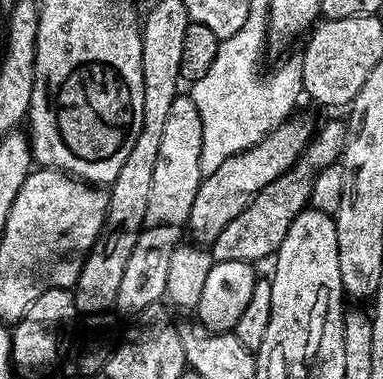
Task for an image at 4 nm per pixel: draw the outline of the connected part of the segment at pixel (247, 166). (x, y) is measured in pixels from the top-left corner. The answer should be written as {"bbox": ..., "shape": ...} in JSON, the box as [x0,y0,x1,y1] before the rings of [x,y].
{"bbox":[186,119,312,246],"shape":[[[291,119],[273,129],[267,137],[260,139],[260,143],[256,143],[248,151],[240,151],[224,159],[224,163],[220,163],[220,167],[216,167],[212,175],[203,177],[196,191],[192,211],[186,220],[189,240],[197,246],[210,246],[216,235],[220,235],[220,231],[224,231],[224,227],[228,227],[228,223],[232,223],[232,219],[236,219],[236,215],[244,211],[244,207],[254,194],[268,187],[268,183],[272,183],[292,168],[302,157],[311,136],[312,129],[304,122]]]}

